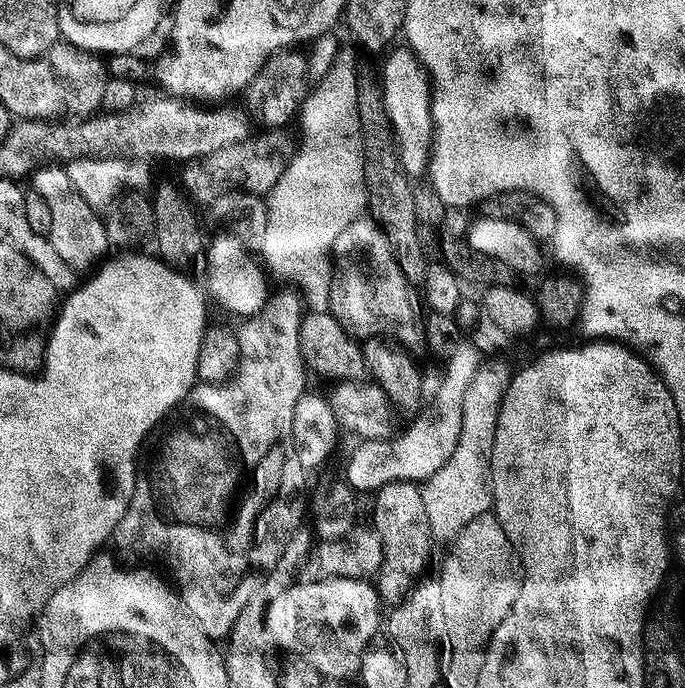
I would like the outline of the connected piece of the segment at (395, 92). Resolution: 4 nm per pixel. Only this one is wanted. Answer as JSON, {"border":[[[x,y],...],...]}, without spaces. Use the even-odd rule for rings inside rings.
{"border":[[[408,46],[393,47],[387,53],[388,61],[384,64],[384,119],[392,131],[396,159],[400,161],[401,173],[409,181],[416,182],[420,175],[427,173],[430,168],[432,155],[432,81],[424,71],[423,64]]]}

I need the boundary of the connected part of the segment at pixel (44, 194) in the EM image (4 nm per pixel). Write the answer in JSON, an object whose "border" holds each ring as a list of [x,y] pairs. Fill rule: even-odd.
{"border":[[[48,162],[45,168],[38,168],[31,173],[33,176],[30,188],[41,196],[50,210],[47,237],[54,246],[54,254],[58,254],[58,258],[62,258],[62,262],[70,265],[73,270],[80,270],[80,267],[90,260],[99,261],[105,255],[103,252],[109,251],[110,245],[106,238],[103,219],[98,215],[97,209],[91,208],[82,198],[82,194],[74,190],[67,171],[59,163]]]}

